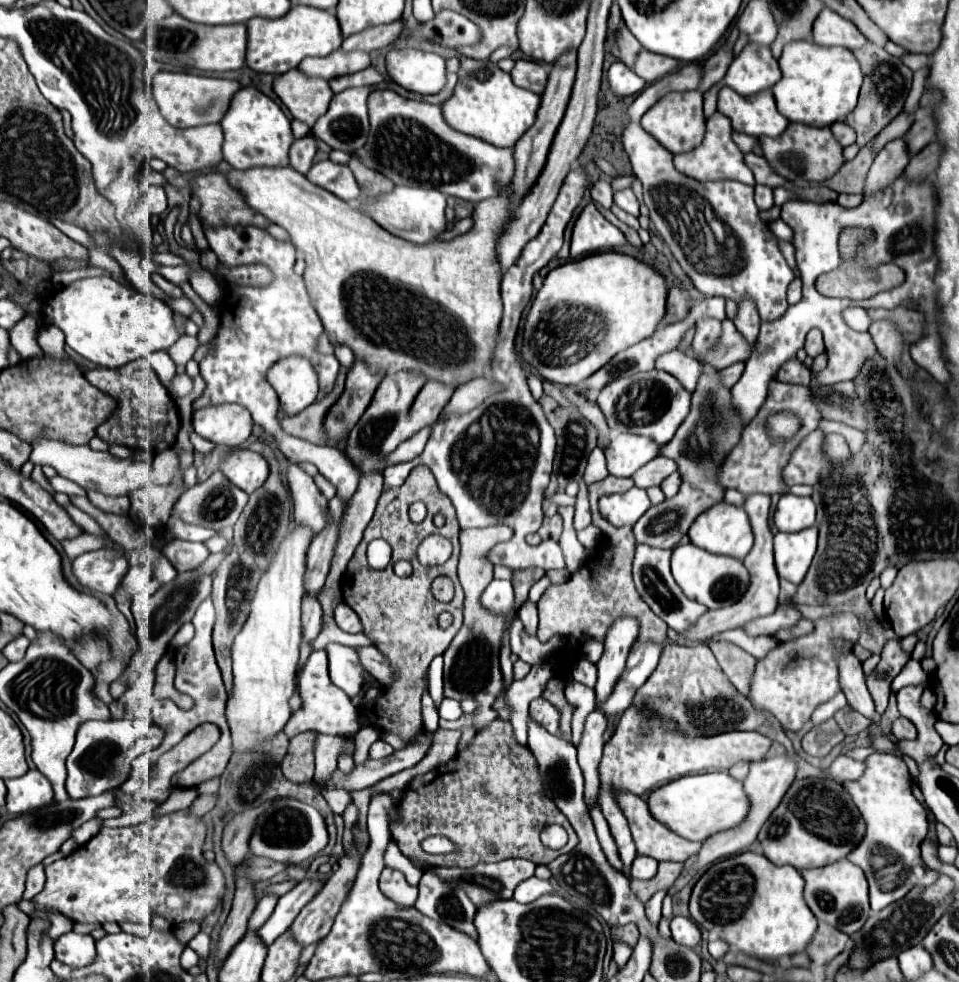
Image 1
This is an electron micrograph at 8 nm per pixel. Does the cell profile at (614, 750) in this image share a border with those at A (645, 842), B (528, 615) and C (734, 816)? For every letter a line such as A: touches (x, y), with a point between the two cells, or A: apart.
A: touches (626, 816)
B: apart
C: touches (671, 781)

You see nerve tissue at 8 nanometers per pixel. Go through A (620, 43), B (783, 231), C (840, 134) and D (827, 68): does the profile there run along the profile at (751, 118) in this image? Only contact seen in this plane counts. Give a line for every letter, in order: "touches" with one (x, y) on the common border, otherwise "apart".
A: apart
B: apart
C: apart
D: touches (778, 109)

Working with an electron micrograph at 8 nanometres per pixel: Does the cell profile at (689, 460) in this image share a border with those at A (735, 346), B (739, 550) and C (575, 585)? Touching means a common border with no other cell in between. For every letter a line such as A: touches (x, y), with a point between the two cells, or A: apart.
A: touches (710, 365)
B: touches (698, 515)
C: touches (633, 535)

